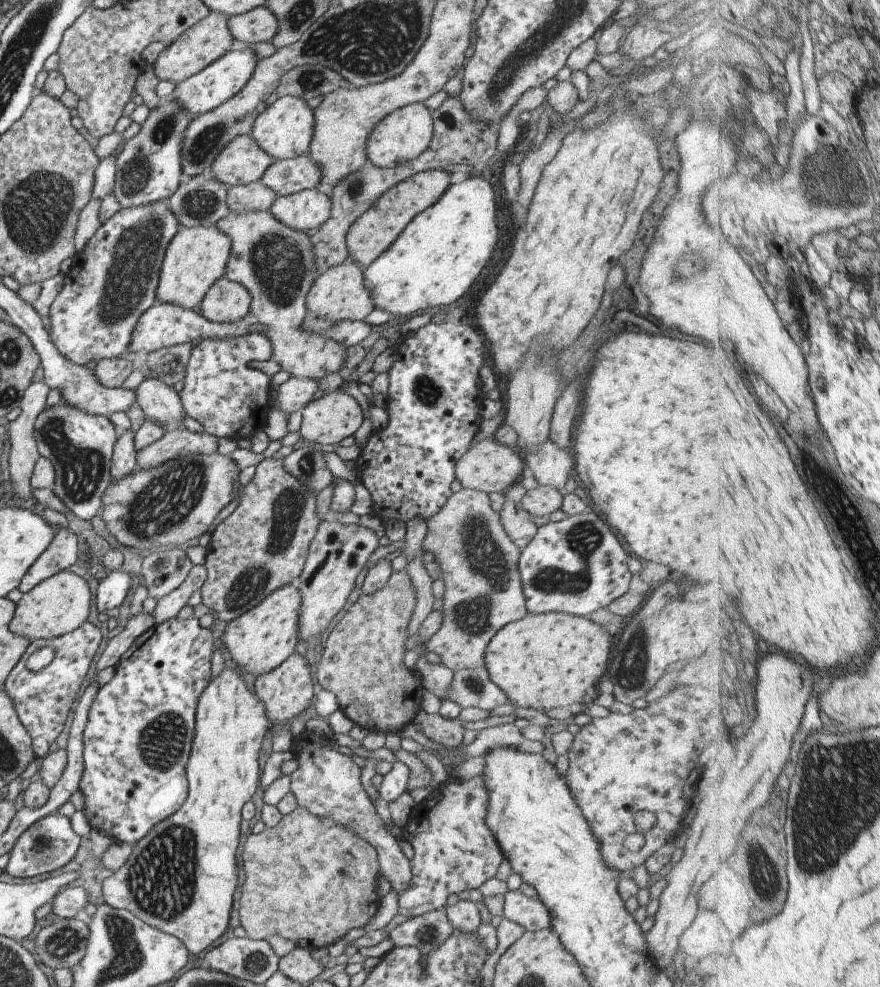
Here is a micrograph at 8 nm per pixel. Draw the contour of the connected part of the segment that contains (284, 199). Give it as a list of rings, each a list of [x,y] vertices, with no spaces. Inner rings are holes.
[[[318,188],[306,189],[296,194],[277,197],[268,212],[273,214],[278,222],[282,222],[282,224],[286,224],[286,226],[290,226],[290,228],[294,228],[298,232],[311,234],[328,220],[331,214],[331,198],[326,196],[325,191],[321,191]]]

